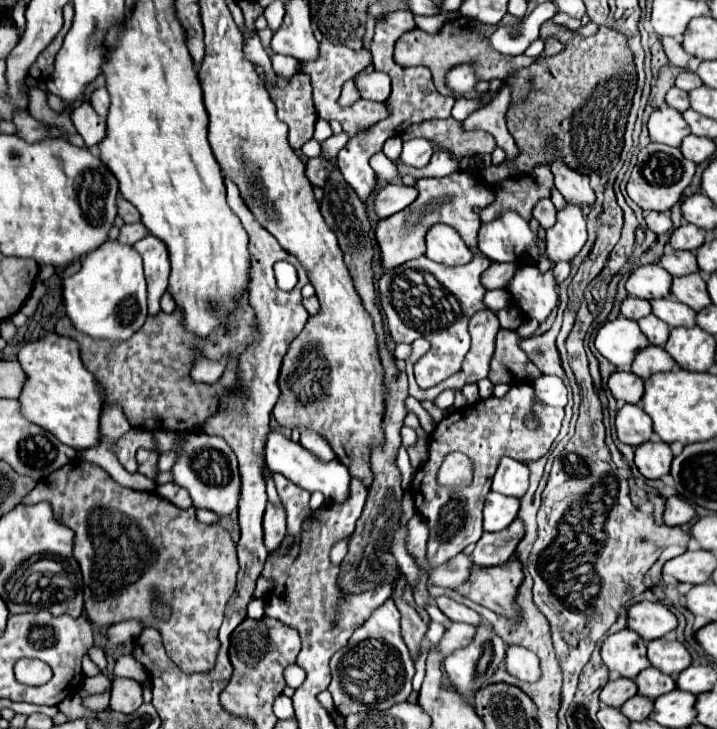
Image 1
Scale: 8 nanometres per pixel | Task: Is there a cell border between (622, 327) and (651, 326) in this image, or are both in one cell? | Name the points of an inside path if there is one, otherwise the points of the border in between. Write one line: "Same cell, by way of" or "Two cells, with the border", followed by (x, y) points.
Two cells, with the border (637, 321), (640, 330), (642, 330), (642, 332), (645, 334), (645, 337), (649, 340), (649, 345)

